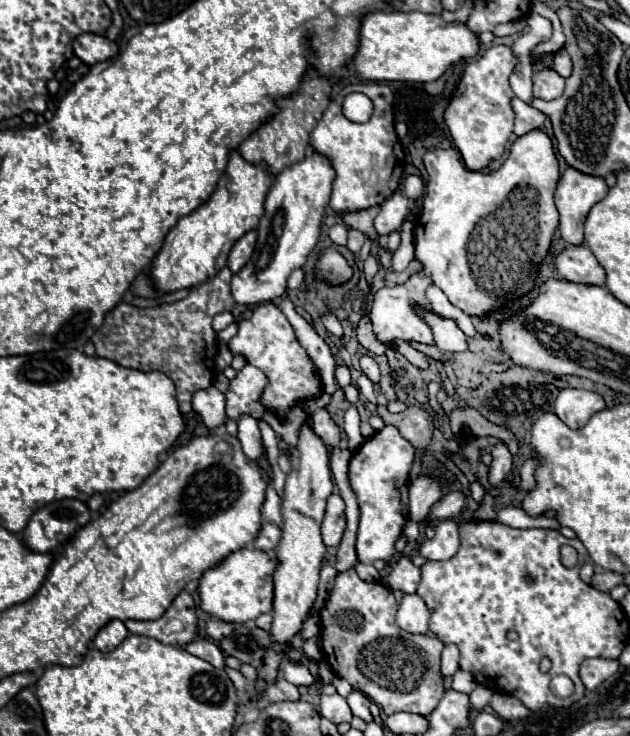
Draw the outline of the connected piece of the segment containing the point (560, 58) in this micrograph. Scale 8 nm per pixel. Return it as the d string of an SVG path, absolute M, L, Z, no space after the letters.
M563 48L563 50L559 50L559 54L553 54L553 69L565 79L567 79L572 72L572 61L567 54L567 50Z

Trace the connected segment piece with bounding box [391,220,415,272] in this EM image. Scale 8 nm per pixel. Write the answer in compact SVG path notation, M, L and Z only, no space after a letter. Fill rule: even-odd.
M403 222L403 228L401 228L401 246L399 246L399 250L397 252L393 252L393 256L391 256L391 268L393 268L393 272L403 272L407 266L409 266L409 262L411 262L411 258L413 258L413 240L415 240L415 226L413 226L413 222Z

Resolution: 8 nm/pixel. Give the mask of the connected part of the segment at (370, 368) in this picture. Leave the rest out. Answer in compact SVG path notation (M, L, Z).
M361 354L359 358L359 364L361 364L361 370L373 380L373 382L379 382L381 380L381 372L379 372L379 366L377 362L369 356L369 354Z

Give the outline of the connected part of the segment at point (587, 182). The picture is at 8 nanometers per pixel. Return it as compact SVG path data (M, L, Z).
M571 166L561 174L555 192L555 204L561 214L561 236L567 244L583 242L583 222L591 206L607 196L607 184L603 178L591 174L579 174Z

